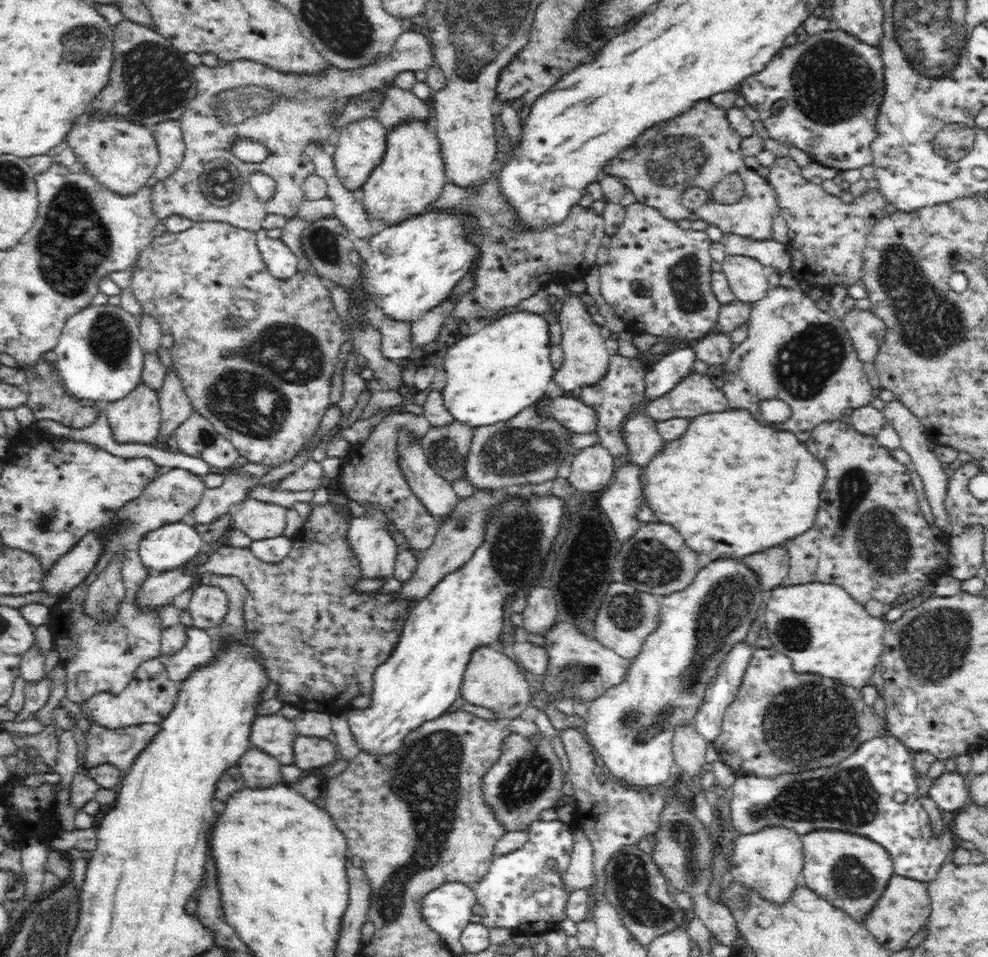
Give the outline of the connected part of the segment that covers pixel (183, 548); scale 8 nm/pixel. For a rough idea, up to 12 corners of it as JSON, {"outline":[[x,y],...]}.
{"outline":[[188,520],[161,526],[140,542],[144,565],[164,572],[202,550]]}

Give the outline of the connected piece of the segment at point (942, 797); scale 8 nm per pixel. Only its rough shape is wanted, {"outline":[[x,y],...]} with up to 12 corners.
{"outline":[[944,771],[929,797],[940,810],[960,810],[970,801],[964,776]]}

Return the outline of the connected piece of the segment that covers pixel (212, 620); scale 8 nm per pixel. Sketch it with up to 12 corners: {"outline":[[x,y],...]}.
{"outline":[[216,586],[193,590],[187,611],[206,630],[228,614],[227,594]]}

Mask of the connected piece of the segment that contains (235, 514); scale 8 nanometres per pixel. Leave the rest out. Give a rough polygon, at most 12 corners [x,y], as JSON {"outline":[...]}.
{"outline":[[250,498],[230,511],[231,526],[253,541],[280,536],[286,508]]}

